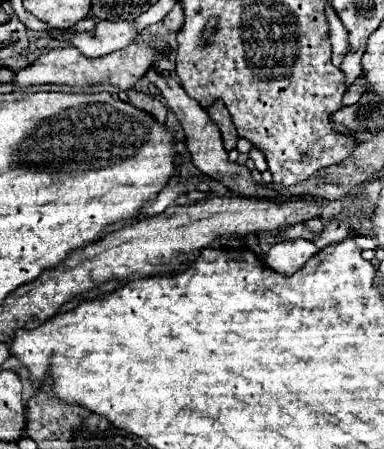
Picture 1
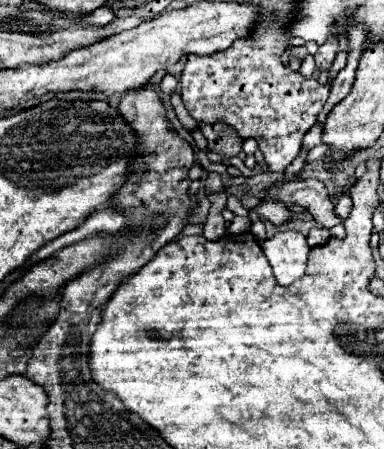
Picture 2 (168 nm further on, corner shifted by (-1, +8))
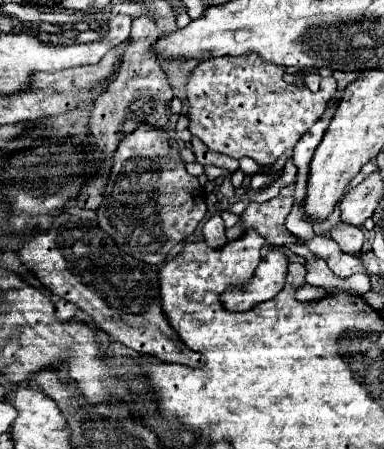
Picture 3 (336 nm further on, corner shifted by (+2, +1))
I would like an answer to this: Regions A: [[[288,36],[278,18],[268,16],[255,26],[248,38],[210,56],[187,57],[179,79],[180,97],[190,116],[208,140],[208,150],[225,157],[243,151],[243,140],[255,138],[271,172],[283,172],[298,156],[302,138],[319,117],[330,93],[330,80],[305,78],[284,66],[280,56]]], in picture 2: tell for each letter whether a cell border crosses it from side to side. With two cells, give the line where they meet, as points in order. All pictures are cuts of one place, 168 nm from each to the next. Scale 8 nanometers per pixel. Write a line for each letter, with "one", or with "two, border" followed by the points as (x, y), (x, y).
A: two, border (198, 124), (223, 122), (242, 140)

